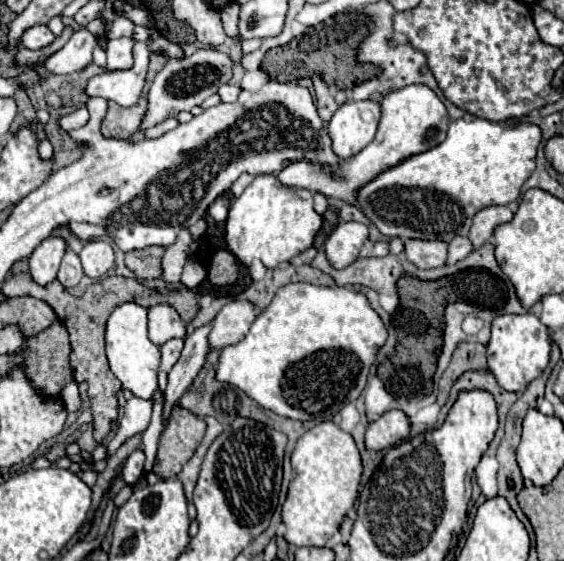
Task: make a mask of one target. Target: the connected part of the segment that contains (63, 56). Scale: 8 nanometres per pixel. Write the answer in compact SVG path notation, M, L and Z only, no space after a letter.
M77 30L73 32L71 40L43 64L43 68L51 74L79 72L91 64L91 54L95 46L97 40L89 30Z

